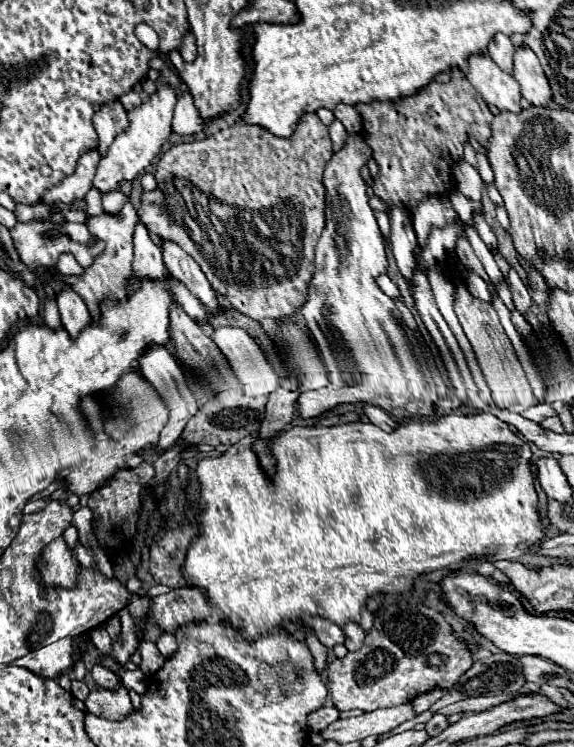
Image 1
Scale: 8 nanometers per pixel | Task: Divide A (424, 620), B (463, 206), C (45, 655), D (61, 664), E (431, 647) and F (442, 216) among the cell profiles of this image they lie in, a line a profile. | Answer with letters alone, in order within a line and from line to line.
A E
B
C D
F

